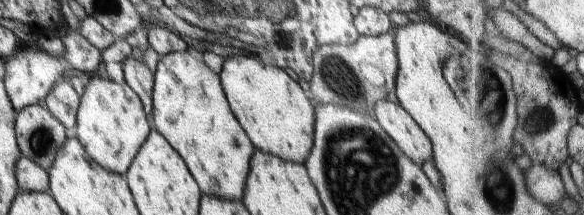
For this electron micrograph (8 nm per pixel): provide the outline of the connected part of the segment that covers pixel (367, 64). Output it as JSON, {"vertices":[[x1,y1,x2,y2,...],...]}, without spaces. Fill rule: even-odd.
{"vertices":[[383,33,371,37,360,35,353,45,322,45,313,53,312,76,309,79,310,100,314,106,321,104,347,105,356,111,373,109,378,101,387,98,387,93,395,85,396,75,399,69,397,59,397,47,395,47,395,33]]}

